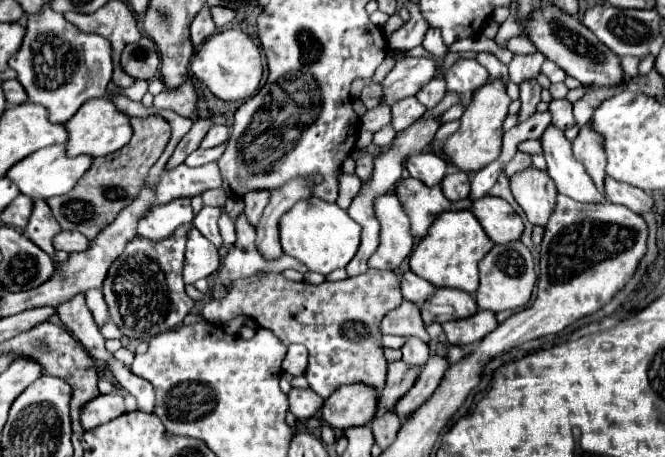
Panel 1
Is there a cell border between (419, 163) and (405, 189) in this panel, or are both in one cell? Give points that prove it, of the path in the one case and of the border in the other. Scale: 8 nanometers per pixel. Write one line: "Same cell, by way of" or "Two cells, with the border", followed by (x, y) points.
Two cells, with the border (406, 175), (413, 177), (413, 179), (418, 179), (419, 181), (422, 181), (425, 185), (428, 185), (429, 187), (434, 187), (440, 184)

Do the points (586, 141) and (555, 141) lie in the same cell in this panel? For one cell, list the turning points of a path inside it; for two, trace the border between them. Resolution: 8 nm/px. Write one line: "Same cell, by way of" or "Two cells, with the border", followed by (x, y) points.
Two cells, with the border (572, 142), (574, 158), (579, 163), (582, 163), (582, 166), (585, 166), (595, 187), (601, 193), (604, 193)

